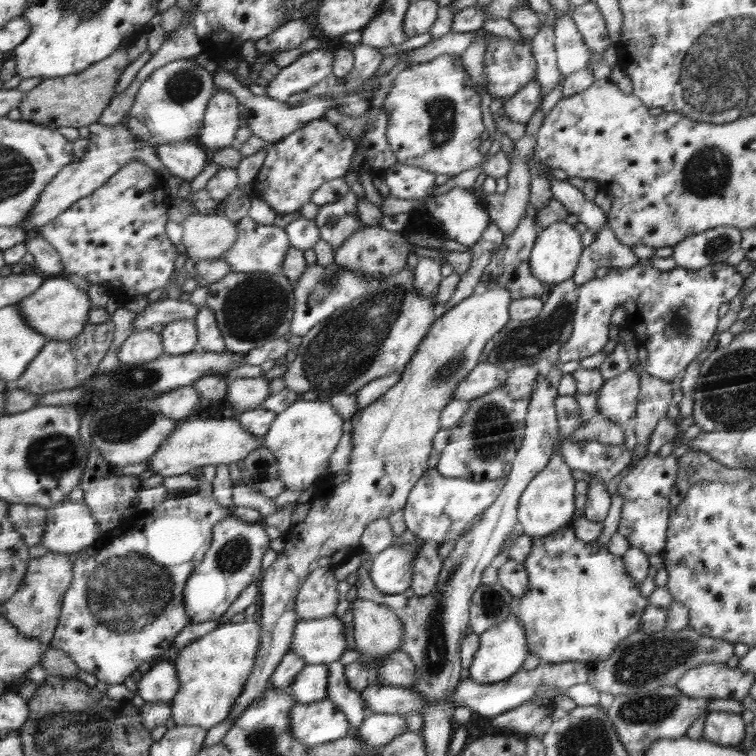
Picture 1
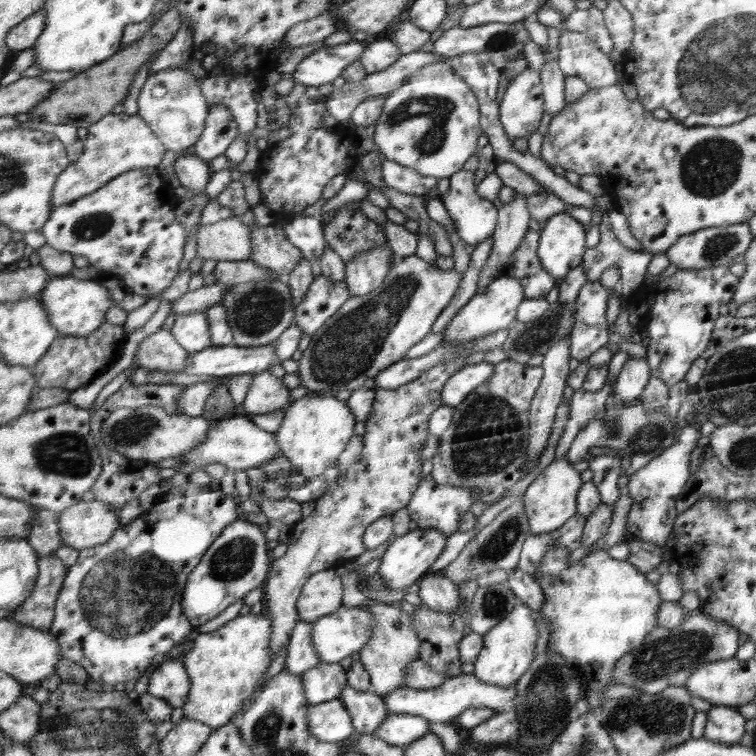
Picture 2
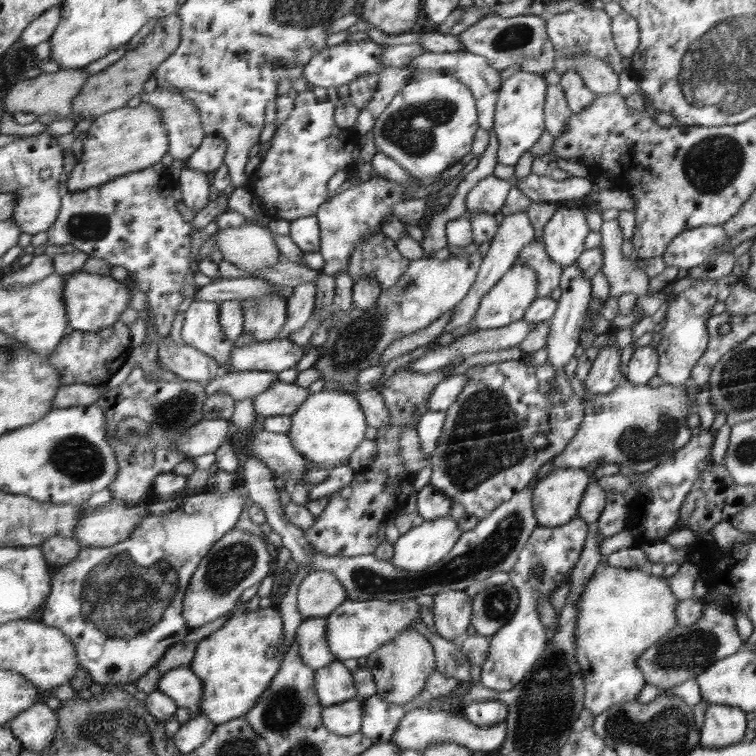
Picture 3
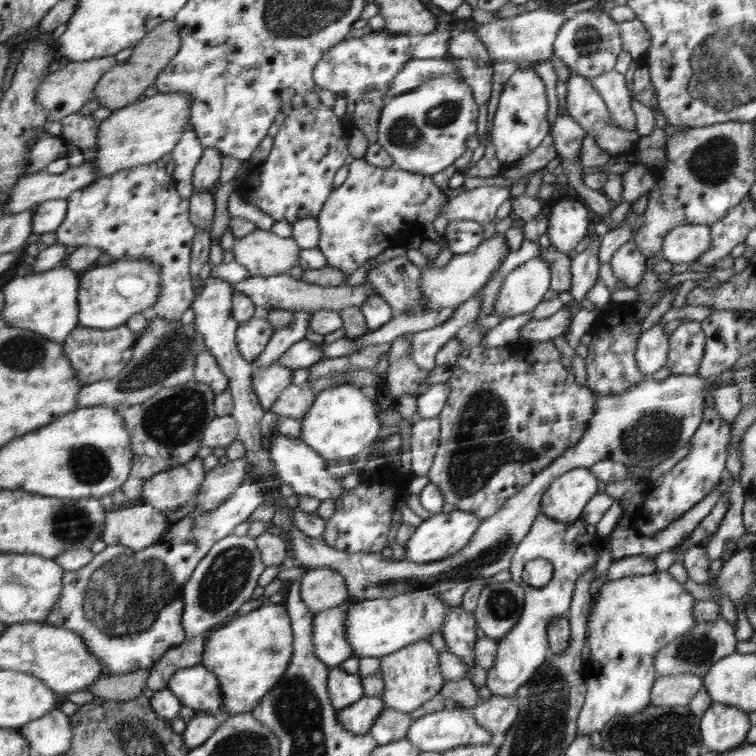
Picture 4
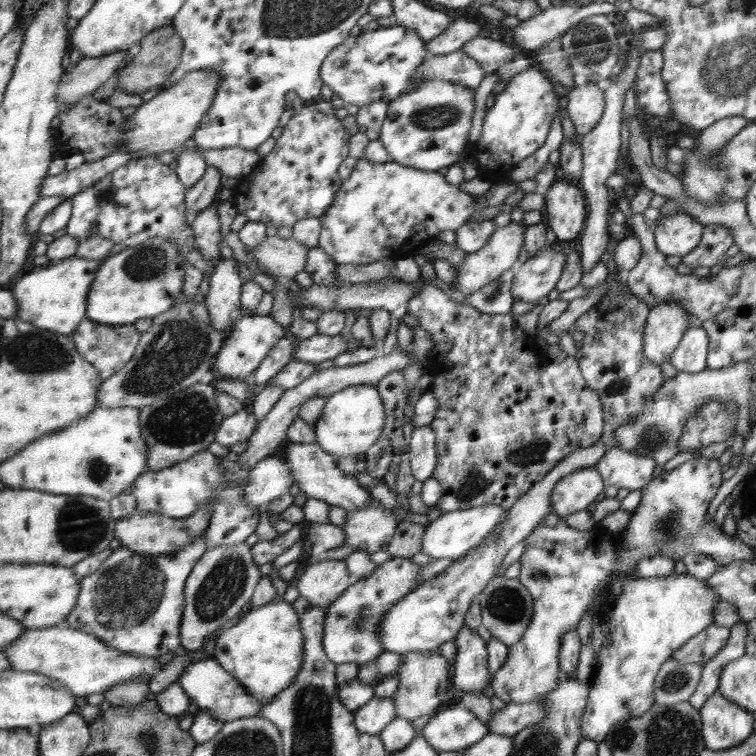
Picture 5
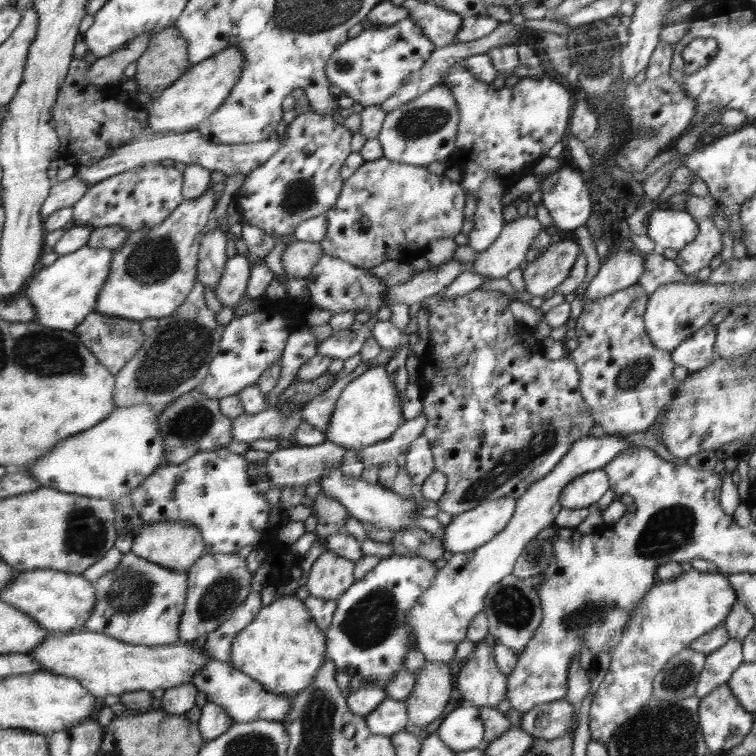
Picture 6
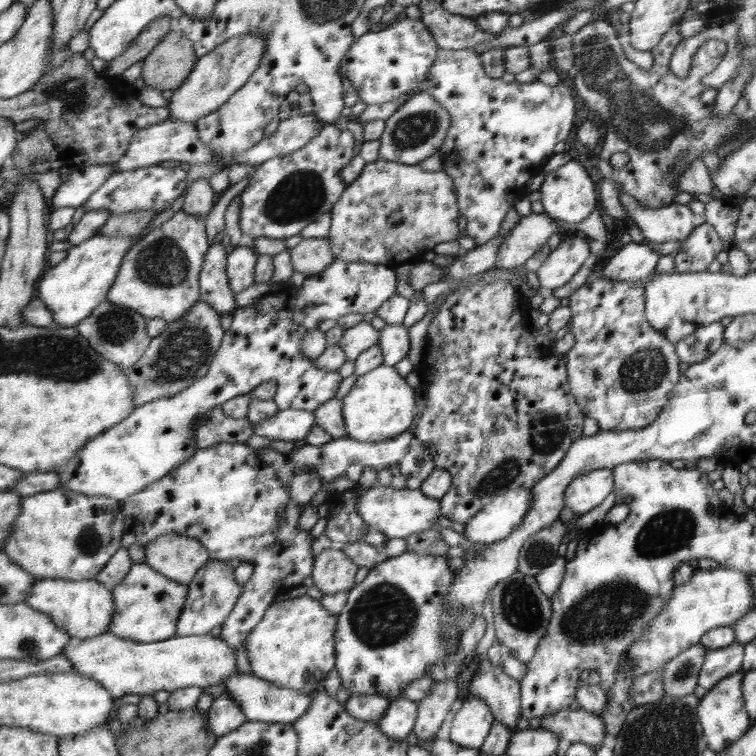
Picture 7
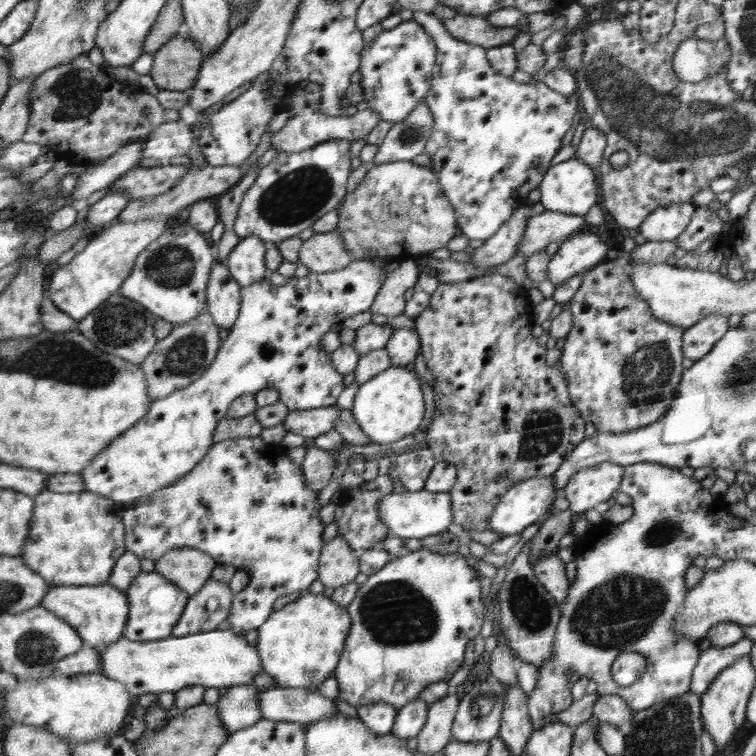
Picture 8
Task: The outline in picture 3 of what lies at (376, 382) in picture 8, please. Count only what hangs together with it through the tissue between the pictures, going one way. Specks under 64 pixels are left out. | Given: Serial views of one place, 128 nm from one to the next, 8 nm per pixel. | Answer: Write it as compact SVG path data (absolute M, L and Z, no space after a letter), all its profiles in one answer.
M330 386L307 396L300 408L290 415L290 421L292 427L287 436L292 445L304 453L309 464L326 470L348 460L352 450L356 450L356 446L364 440L369 426L368 417L357 396L350 390L337 390Z

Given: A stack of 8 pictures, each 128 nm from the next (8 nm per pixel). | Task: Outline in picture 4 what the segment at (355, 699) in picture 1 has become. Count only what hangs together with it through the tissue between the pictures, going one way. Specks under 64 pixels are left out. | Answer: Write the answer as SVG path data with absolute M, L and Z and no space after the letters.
M386 707L372 724L369 733L379 745L390 744L396 740L406 739L412 720L410 713Z

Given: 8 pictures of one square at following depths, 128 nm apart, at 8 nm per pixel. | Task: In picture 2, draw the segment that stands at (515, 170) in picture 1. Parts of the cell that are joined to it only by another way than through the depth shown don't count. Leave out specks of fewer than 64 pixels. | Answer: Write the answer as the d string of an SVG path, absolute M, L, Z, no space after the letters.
M516 192L512 200L504 202L497 212L497 230L492 234L492 251L488 255L488 261L480 269L477 292L482 293L488 284L494 282L504 268L510 254L520 246L530 227L530 214L524 194Z

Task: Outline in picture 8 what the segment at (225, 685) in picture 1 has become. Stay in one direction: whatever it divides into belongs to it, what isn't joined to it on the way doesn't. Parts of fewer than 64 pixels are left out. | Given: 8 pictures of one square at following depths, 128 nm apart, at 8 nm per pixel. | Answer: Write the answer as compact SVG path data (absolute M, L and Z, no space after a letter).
M303 593L280 610L274 611L274 614L257 628L256 648L261 655L264 670L274 678L278 687L304 687L308 690L317 690L324 680L328 680L336 673L337 664L341 660L341 655L344 654L345 643L348 642L352 626L353 617L350 616L349 609L339 605L332 596L328 597L324 593Z

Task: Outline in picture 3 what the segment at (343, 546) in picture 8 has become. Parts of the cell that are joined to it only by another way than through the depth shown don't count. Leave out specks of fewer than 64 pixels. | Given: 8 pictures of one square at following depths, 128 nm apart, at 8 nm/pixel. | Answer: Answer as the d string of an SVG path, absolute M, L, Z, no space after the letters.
M326 570L308 574L299 585L297 607L303 620L326 617L336 611L348 598L344 585Z

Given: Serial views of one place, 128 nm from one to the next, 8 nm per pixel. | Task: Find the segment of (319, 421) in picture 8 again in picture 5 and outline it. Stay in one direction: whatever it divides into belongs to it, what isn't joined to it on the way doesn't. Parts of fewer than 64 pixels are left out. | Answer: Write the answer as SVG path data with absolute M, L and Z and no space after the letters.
M243 408L222 420L215 435L215 442L228 448L233 447L250 439L259 426L260 421L252 413L252 408Z

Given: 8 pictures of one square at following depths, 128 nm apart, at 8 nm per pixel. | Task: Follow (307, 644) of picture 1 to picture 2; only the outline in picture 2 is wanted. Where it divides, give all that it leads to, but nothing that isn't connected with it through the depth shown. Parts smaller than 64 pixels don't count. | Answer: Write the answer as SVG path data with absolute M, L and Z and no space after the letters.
M342 605L332 615L312 621L314 648L317 648L321 662L339 663L347 656L360 652L373 636L374 623L373 613L365 605L346 607Z

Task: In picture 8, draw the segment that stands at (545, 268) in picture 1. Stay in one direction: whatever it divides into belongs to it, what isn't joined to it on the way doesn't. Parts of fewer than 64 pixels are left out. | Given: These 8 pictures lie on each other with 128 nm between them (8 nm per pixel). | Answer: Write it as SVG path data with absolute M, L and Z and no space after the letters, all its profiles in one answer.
M576 156L556 164L540 182L541 203L551 211L588 214L598 200L594 171Z

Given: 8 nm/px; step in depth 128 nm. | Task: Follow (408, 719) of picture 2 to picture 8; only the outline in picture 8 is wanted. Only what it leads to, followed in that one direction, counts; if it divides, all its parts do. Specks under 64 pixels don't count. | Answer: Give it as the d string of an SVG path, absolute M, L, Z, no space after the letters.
M494 676L484 680L476 680L474 687L462 698L462 708L458 709L458 719L454 720L453 724L453 740L475 743L482 741L490 741L497 738L498 731L501 728L501 723L504 722L505 700L508 699L508 688L506 685L496 679Z

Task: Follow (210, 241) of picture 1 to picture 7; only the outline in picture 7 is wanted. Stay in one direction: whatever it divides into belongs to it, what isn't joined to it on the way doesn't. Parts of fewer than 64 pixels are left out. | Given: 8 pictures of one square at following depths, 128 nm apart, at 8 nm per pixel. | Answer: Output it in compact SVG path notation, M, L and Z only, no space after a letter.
M328 237L302 239L290 250L290 256L294 270L306 277L322 272L336 262L332 242Z

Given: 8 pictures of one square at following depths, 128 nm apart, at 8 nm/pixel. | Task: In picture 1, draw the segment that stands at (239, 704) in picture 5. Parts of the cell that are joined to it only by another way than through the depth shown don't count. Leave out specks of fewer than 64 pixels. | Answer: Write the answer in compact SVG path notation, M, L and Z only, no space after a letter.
M168 660L154 663L150 670L139 675L136 693L145 702L170 704L180 688L177 665Z

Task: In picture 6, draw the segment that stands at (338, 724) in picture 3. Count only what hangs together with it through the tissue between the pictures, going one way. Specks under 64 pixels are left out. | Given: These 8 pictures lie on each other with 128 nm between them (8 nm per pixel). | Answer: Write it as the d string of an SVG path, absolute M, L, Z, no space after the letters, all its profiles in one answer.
M387 698L376 711L365 716L371 733L390 737L409 725L405 701Z

